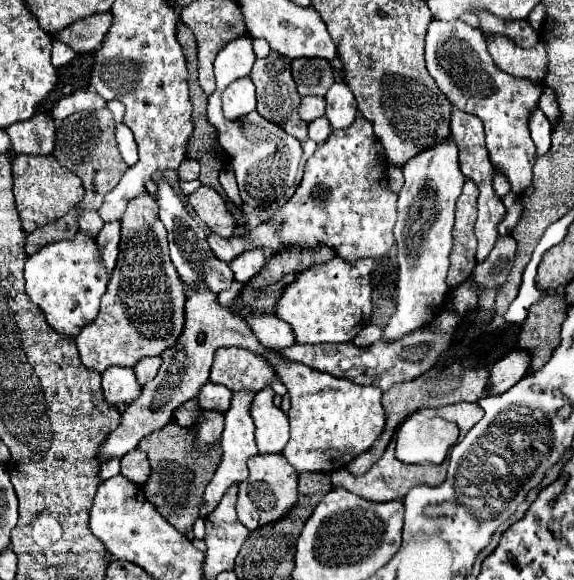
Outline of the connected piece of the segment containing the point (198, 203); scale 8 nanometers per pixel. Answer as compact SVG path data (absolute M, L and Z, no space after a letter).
M208 186L198 188L194 194L188 196L188 202L210 230L220 234L222 238L234 236L236 218L228 212L226 202L214 188L208 188Z

